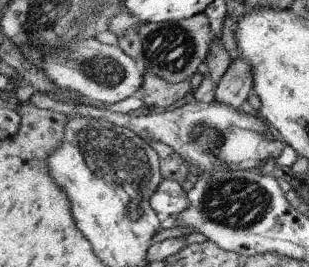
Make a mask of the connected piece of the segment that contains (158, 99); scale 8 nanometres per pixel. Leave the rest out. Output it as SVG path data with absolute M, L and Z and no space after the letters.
M148 74L141 80L141 94L144 107L157 106L159 110L169 108L175 104L175 100L185 99L190 96L191 84L189 79L182 80L178 83L167 83L163 78L159 78L154 74Z

